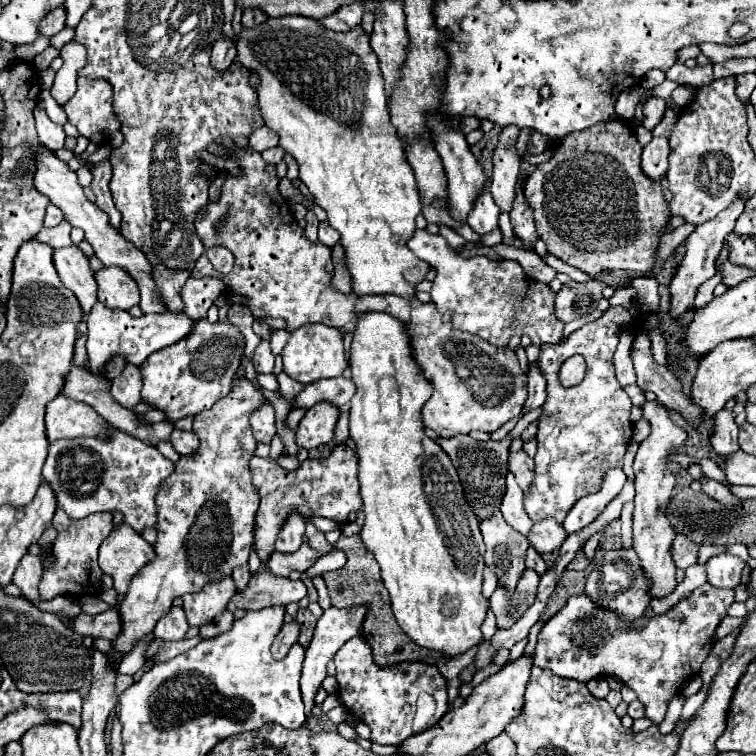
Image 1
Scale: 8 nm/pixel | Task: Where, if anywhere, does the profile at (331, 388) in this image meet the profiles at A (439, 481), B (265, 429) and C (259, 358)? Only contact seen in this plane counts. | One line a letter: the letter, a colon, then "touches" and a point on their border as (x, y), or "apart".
A: touches (353, 393)
B: apart
C: apart

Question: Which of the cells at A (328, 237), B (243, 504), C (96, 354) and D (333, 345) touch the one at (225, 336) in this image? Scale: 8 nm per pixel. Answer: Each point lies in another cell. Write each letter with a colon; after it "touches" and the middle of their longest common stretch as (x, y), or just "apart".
A: apart
B: touches (217, 401)
C: touches (169, 346)
D: apart

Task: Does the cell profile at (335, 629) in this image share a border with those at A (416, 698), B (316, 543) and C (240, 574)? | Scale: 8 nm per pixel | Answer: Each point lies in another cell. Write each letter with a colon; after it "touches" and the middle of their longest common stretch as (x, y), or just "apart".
A: touches (344, 645)
B: apart
C: apart

